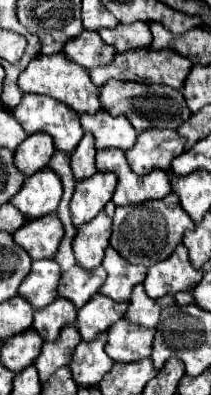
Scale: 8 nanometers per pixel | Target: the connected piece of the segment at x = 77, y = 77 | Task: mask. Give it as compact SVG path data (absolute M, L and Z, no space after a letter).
M62 51L58 55L38 55L36 59L30 61L30 65L20 73L18 77L18 87L22 91L32 91L40 95L48 95L56 101L66 103L70 109L76 113L90 113L94 115L100 109L100 99L98 99L98 87L90 81L90 75L84 67L78 67L74 61L64 59Z

